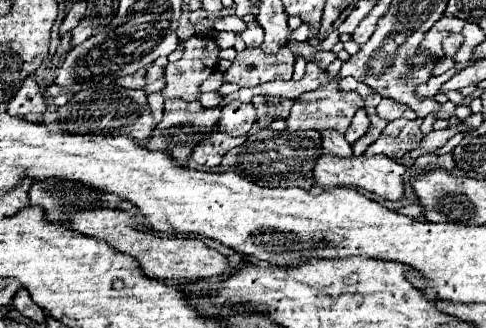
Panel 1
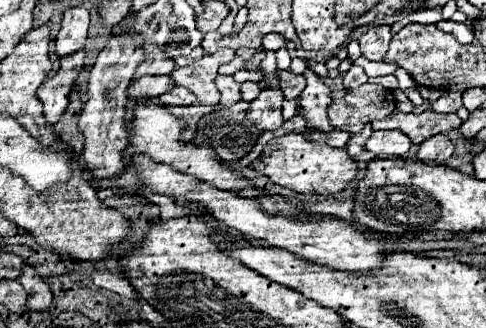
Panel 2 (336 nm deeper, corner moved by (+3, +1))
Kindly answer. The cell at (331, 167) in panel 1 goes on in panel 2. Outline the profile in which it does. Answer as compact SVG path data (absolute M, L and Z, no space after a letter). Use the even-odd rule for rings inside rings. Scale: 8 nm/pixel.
M289 133L285 137L277 137L271 143L267 143L261 155L251 163L251 167L259 175L269 177L275 185L287 187L295 193L307 193L307 195L339 193L357 175L357 163L347 155L345 149L333 149L325 143L311 143L299 133Z

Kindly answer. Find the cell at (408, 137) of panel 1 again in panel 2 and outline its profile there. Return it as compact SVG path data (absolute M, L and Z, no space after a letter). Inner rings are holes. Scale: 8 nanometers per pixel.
M373 131L365 149L373 151L377 157L403 157L411 149L411 141L401 131Z

